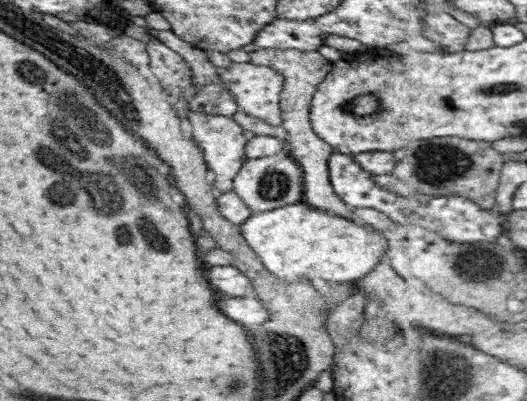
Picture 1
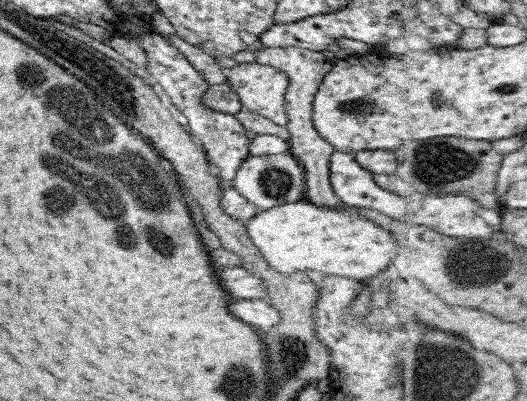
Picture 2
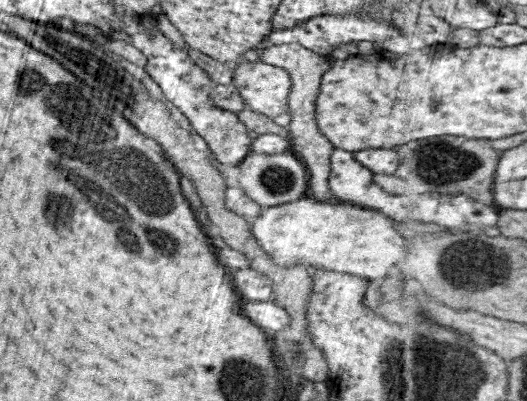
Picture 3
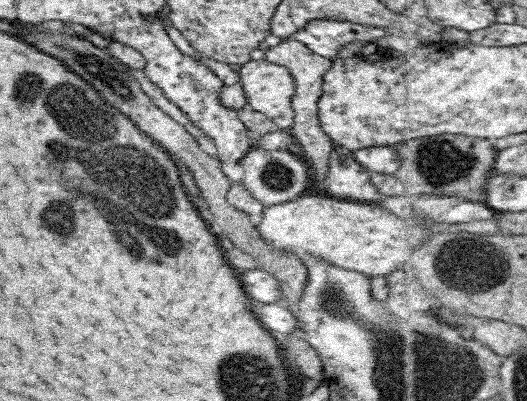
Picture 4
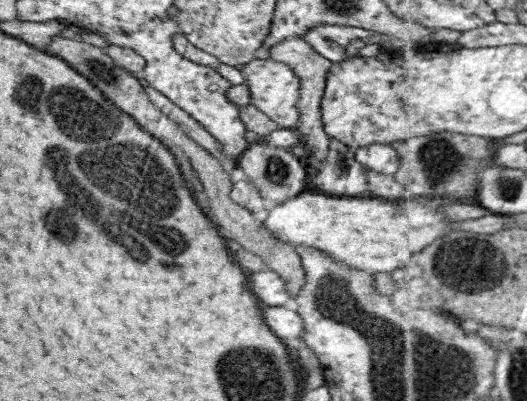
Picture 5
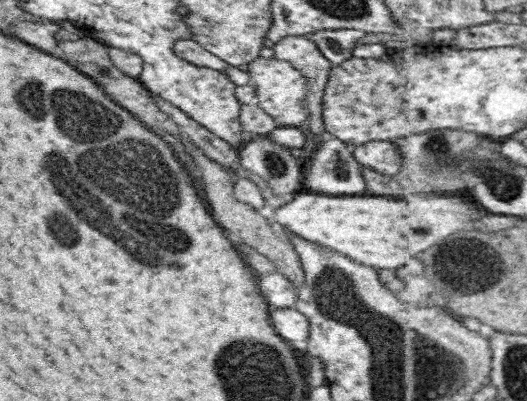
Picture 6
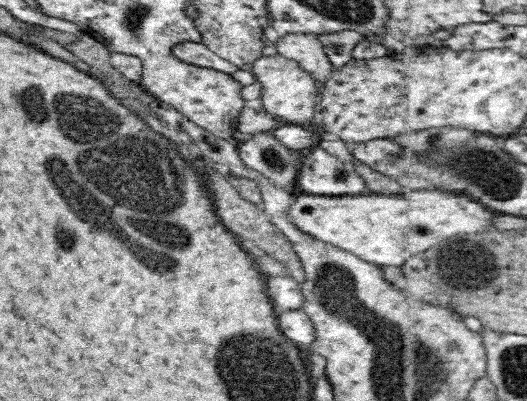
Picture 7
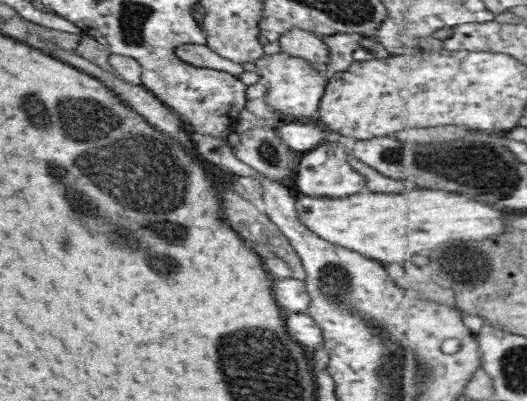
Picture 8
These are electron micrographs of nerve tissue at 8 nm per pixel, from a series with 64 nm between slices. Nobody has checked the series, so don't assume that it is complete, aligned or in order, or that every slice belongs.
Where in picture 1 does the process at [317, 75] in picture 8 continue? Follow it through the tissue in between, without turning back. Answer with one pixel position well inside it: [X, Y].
[258, 89]

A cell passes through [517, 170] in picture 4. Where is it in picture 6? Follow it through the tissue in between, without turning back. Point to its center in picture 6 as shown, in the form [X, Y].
[516, 150]

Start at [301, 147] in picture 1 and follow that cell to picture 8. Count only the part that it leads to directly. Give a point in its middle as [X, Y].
[307, 45]

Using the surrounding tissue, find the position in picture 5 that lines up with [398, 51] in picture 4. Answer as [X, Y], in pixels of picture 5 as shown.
[398, 51]

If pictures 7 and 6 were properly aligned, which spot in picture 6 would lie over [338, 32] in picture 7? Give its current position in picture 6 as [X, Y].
[338, 32]

